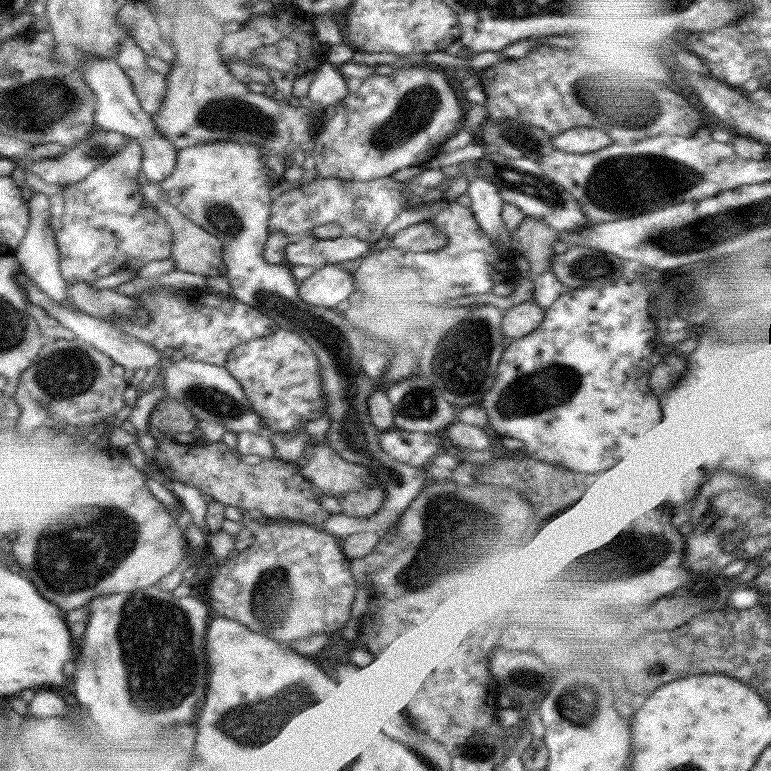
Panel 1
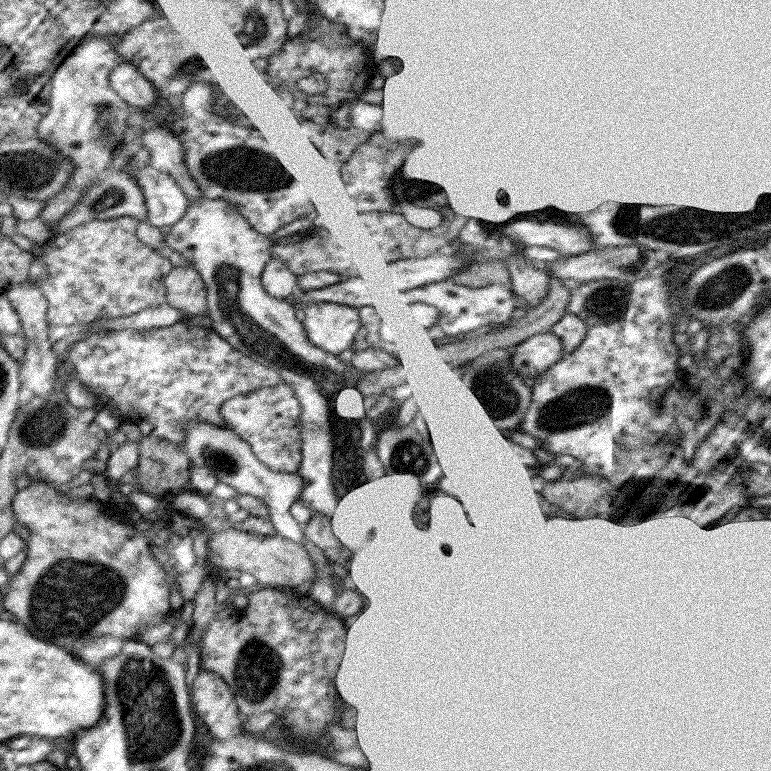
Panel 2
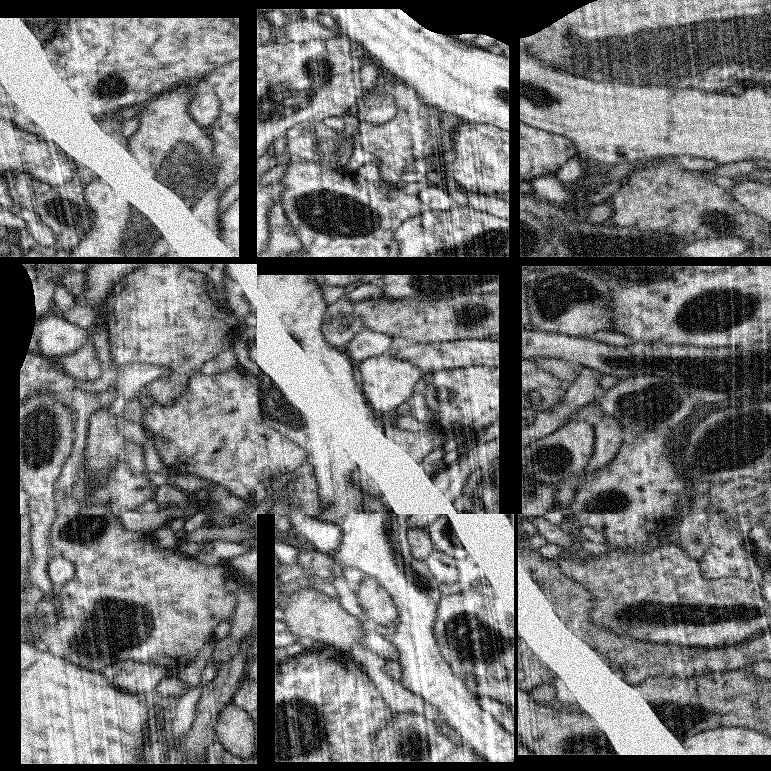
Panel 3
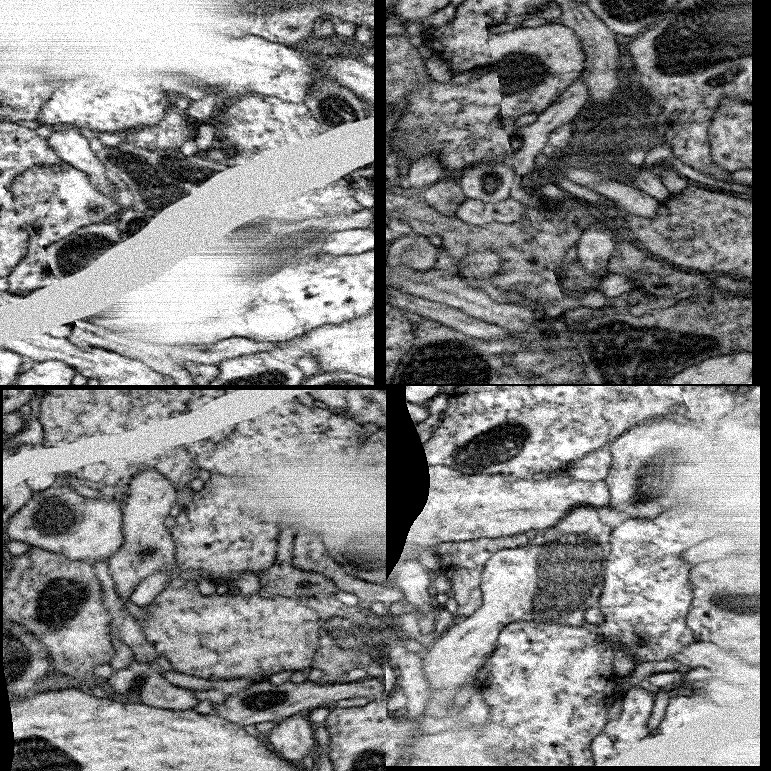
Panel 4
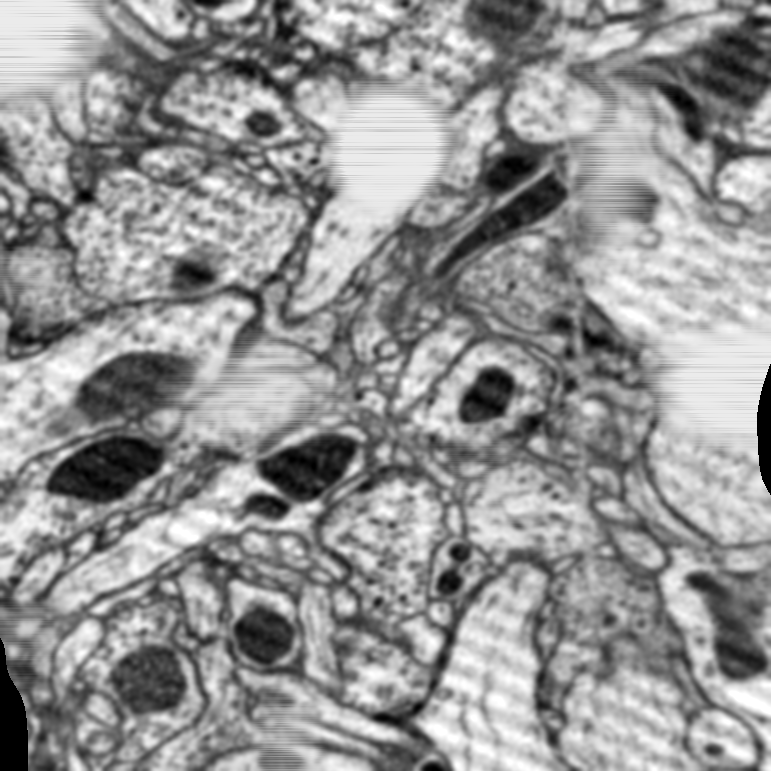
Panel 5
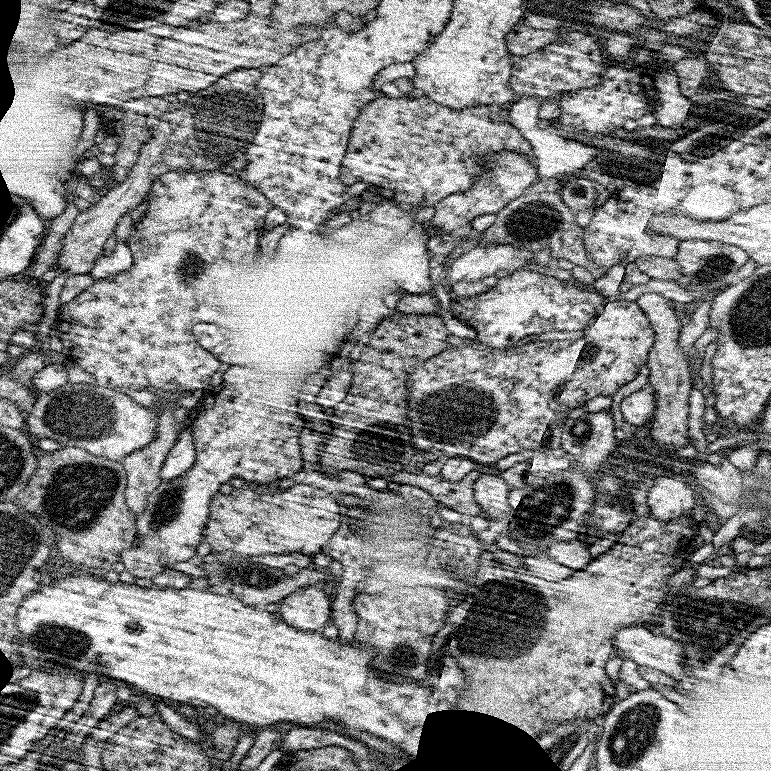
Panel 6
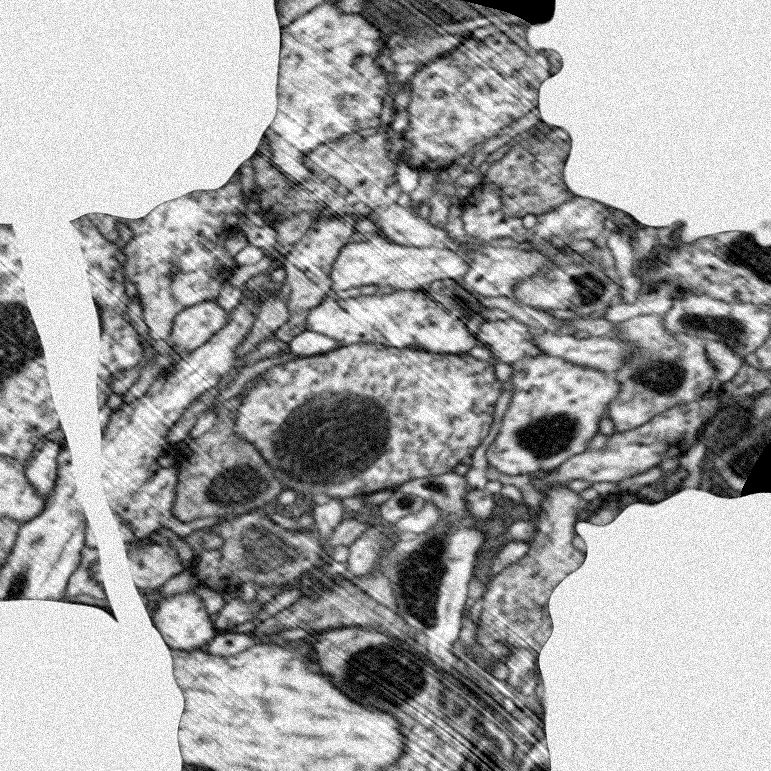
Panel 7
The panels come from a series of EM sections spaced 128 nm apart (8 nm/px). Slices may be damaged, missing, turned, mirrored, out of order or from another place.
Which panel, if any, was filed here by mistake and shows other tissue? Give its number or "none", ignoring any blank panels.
5

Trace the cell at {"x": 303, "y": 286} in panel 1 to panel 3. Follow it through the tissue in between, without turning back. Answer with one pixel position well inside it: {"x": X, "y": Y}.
{"x": 388, "y": 381}

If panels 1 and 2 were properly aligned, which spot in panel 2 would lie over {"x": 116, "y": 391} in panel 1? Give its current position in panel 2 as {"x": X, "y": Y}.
{"x": 96, "y": 443}

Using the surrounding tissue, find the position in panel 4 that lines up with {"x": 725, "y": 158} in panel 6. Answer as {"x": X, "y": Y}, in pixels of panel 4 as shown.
{"x": 284, "y": 275}

